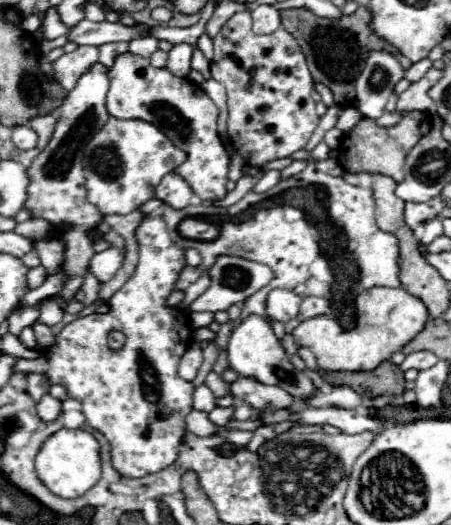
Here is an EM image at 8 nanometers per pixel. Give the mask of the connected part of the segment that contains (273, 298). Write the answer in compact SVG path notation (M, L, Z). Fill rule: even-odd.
M274 289L268 295L266 315L270 321L290 321L300 313L302 297L288 289Z

